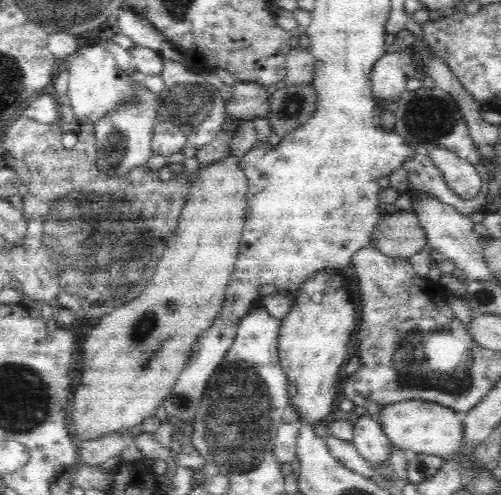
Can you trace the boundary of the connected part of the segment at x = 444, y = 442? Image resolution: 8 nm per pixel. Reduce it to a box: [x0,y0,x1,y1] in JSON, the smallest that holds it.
[379,400,465,460]

